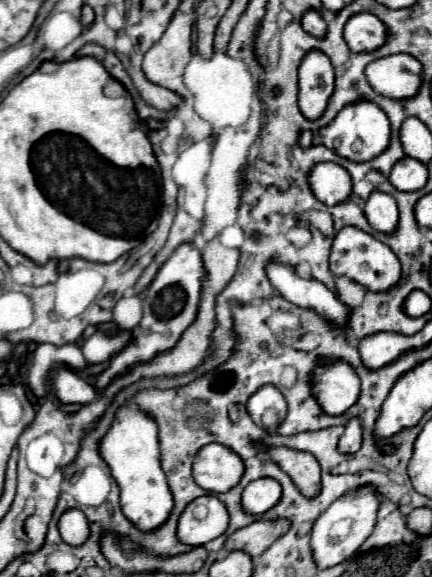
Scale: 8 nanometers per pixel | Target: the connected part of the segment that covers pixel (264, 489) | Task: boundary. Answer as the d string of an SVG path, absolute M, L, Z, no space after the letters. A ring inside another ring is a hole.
M270 477L254 479L244 487L242 509L252 515L262 515L270 507L274 507L274 503L278 503L280 495L282 495L282 487L276 479Z

